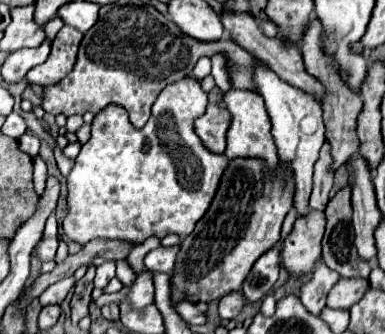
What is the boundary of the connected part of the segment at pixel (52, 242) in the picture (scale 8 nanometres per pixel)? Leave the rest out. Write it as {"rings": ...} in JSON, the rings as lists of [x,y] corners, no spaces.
{"rings":[[[50,237],[38,245],[38,255],[42,257],[42,261],[52,261],[56,255],[56,249],[58,249],[58,239]]]}

